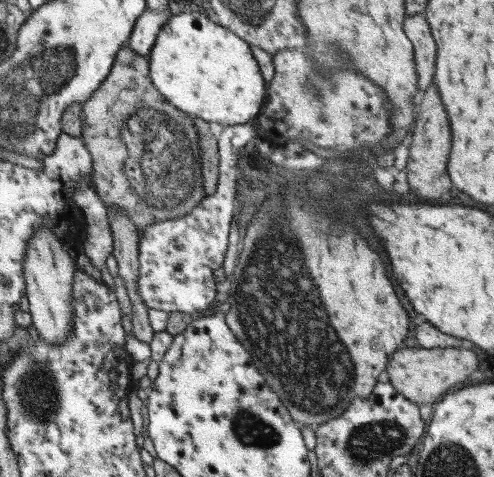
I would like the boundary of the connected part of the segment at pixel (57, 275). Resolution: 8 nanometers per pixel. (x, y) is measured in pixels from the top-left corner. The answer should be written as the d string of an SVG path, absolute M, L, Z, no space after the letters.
M48 226L39 229L30 243L26 260L26 296L38 335L50 346L65 343L75 330L74 283L77 265L67 246Z

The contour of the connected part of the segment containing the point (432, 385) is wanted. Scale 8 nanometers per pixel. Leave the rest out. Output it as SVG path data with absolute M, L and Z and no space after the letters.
M407 347L390 355L384 371L393 389L419 406L435 402L451 386L463 382L475 368L477 368L477 356L471 350L447 347L423 350L421 347Z

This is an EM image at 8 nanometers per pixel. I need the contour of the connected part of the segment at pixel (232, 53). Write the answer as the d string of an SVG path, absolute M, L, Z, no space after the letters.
M200 9L169 18L148 56L155 86L179 110L223 127L247 124L266 104L265 80L251 45L234 31L209 20Z

